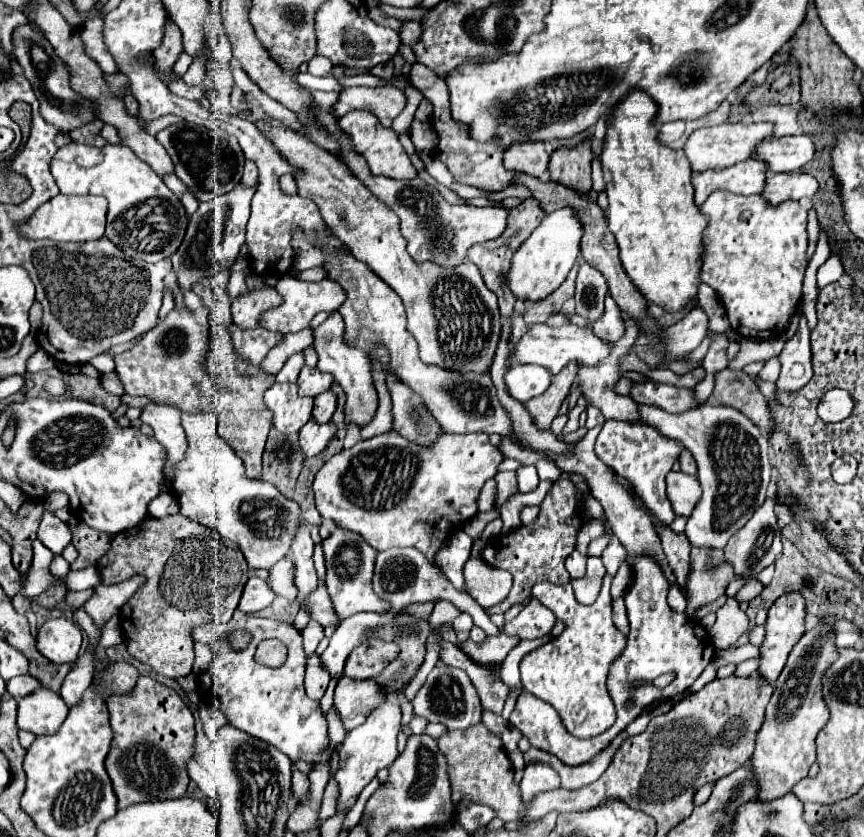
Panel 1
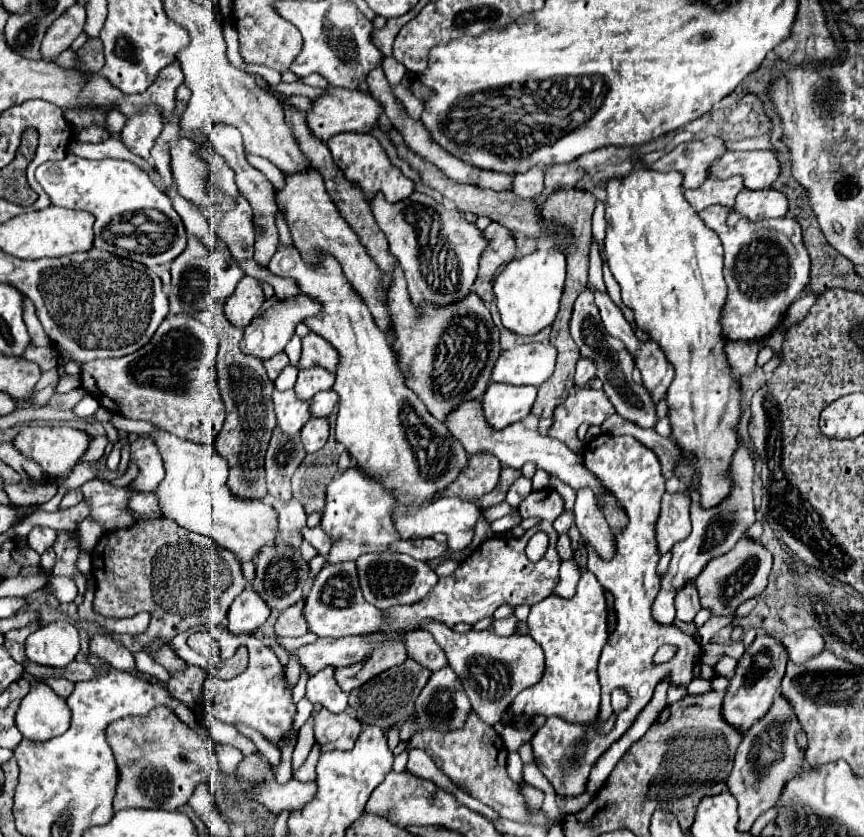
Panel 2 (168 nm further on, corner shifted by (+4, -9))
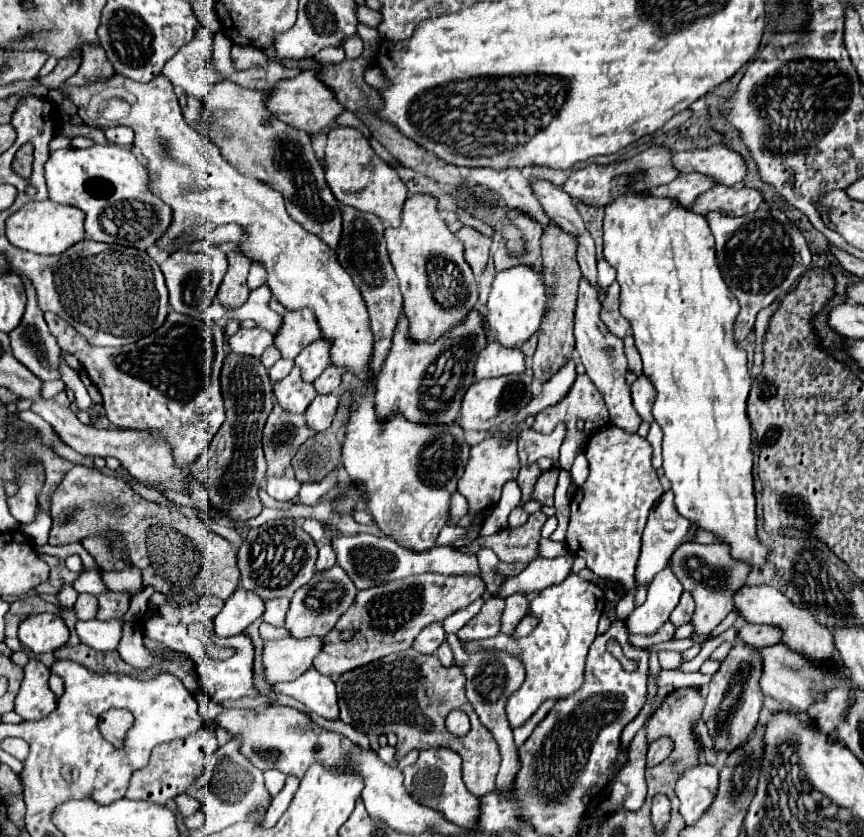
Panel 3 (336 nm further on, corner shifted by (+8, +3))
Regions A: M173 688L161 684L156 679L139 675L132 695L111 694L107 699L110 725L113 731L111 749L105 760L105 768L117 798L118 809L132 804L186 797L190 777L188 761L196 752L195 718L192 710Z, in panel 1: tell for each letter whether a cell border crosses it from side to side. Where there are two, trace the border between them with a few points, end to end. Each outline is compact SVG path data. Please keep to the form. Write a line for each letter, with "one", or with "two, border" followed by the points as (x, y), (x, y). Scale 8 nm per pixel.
A: one

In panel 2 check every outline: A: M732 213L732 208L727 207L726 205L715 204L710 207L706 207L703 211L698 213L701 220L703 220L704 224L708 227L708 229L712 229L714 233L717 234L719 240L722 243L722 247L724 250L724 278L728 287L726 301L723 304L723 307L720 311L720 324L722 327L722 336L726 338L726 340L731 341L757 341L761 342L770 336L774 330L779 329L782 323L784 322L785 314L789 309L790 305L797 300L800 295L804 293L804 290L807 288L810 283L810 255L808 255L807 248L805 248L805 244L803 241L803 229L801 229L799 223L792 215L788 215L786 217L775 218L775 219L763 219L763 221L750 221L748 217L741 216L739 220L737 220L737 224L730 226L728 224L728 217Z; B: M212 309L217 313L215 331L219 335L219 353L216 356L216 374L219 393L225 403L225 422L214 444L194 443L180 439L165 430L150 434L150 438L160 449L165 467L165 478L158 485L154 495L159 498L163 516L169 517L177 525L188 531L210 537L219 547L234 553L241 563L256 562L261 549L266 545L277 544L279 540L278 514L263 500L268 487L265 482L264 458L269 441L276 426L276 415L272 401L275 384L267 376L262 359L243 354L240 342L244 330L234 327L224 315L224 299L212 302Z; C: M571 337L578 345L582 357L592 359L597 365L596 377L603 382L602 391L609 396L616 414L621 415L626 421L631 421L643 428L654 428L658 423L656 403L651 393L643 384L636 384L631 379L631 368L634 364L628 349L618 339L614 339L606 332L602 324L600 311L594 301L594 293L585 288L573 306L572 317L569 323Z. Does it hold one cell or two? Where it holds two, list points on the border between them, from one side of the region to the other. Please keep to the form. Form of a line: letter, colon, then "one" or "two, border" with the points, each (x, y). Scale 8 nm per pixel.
A: one
B: two, border (214, 444), (214, 448), (226, 460), (229, 488), (241, 497), (262, 499)
C: one

